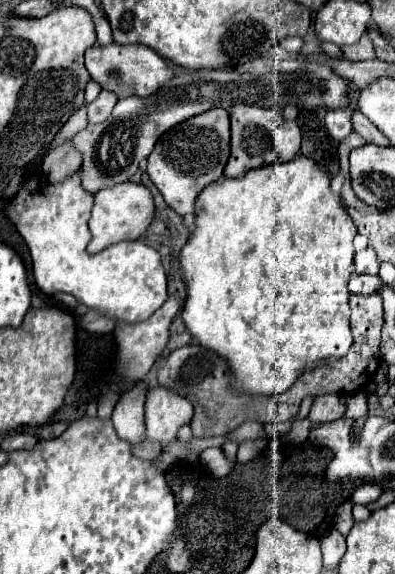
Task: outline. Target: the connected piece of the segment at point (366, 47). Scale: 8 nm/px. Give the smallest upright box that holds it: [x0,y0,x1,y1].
[342,35,376,61]

